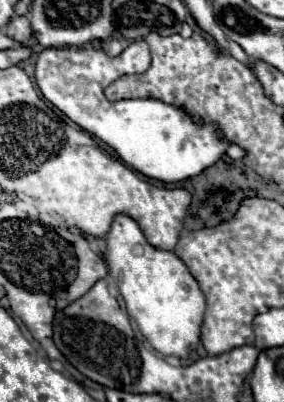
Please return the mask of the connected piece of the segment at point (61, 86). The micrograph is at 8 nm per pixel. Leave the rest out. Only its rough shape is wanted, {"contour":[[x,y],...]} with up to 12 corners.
{"contour":[[143,39],[119,57],[43,49],[47,101],[135,171],[177,183],[229,147],[157,99],[107,101],[149,69]]}

